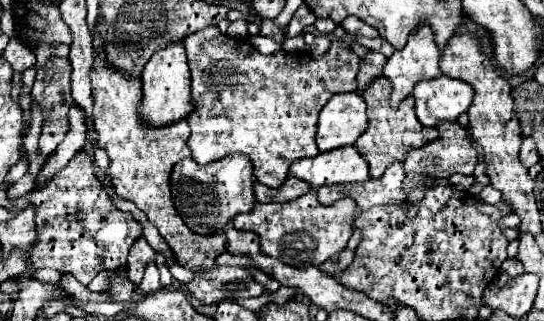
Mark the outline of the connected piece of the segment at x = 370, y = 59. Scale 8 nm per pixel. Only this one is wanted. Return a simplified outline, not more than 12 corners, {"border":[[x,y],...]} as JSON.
{"border":[[370,52],[362,58],[358,92],[362,94],[382,76],[386,56]]}

